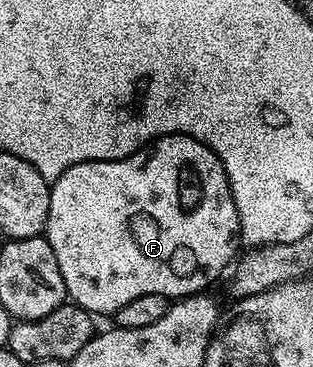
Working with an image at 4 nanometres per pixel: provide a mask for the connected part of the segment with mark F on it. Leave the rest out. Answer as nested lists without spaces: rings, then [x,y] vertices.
[[[163,134],[126,158],[111,162],[81,162],[68,167],[60,177],[53,179],[44,236],[48,244],[52,244],[52,252],[56,252],[56,264],[60,264],[60,276],[64,276],[67,299],[75,306],[84,307],[91,316],[113,316],[120,308],[124,308],[124,304],[136,300],[136,296],[159,294],[161,298],[177,300],[201,291],[205,287],[202,285],[209,278],[216,277],[222,269],[225,271],[228,263],[235,257],[236,249],[234,250],[230,241],[238,238],[238,213],[230,195],[230,185],[226,182],[226,175],[223,174],[214,151],[209,150],[202,142],[189,138],[187,134]]]

